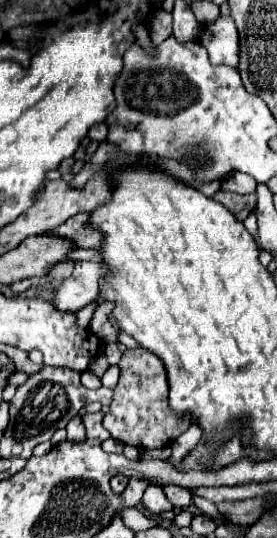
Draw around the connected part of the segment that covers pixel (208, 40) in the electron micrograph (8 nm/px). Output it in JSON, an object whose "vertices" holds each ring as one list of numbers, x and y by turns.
{"vertices":[[218,17,214,23,204,25,200,43,208,49,212,65,226,65,238,69,240,45,232,17]]}

